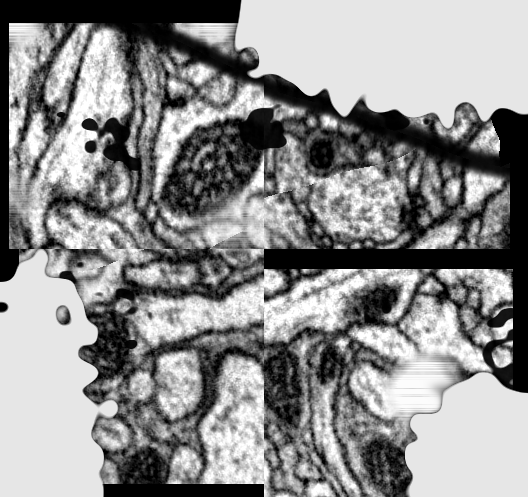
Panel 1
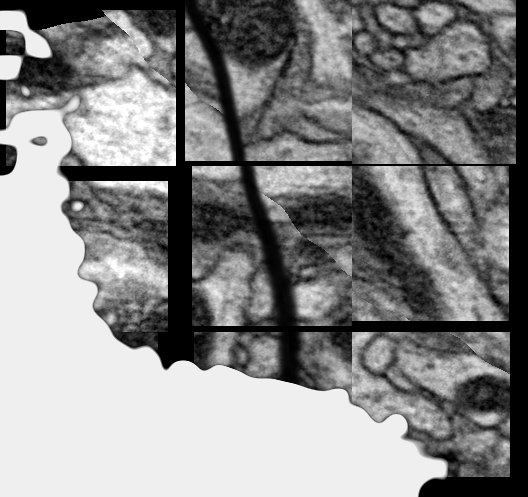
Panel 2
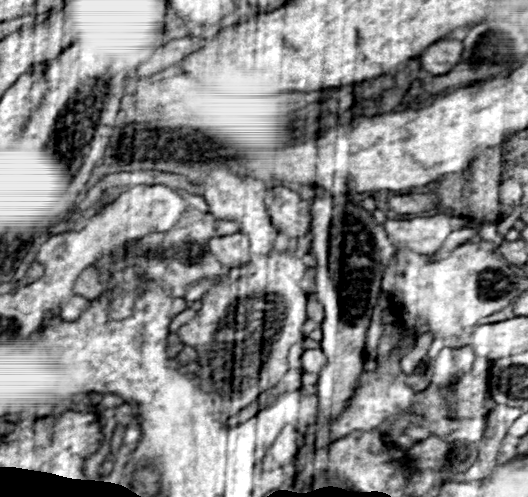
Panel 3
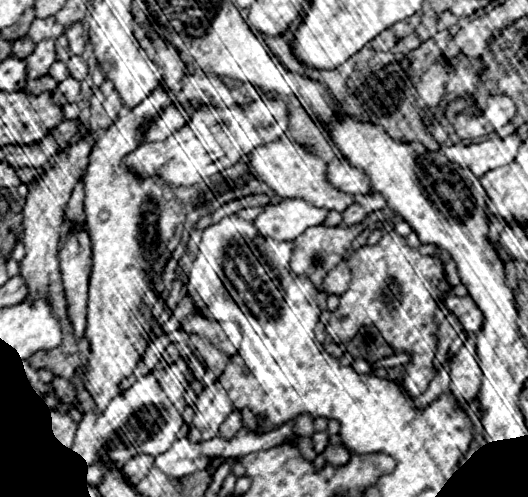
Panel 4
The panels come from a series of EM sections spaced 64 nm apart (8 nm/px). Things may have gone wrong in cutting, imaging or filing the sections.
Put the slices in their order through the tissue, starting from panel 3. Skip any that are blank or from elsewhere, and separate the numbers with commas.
3, 2, 4, 1

